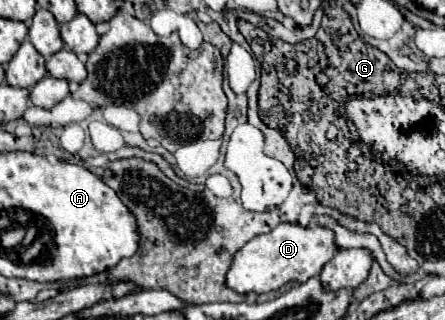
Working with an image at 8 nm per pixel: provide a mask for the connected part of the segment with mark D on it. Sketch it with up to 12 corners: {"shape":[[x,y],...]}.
{"shape":[[278,224],[236,252],[240,294],[318,276],[336,252],[326,226]]}

